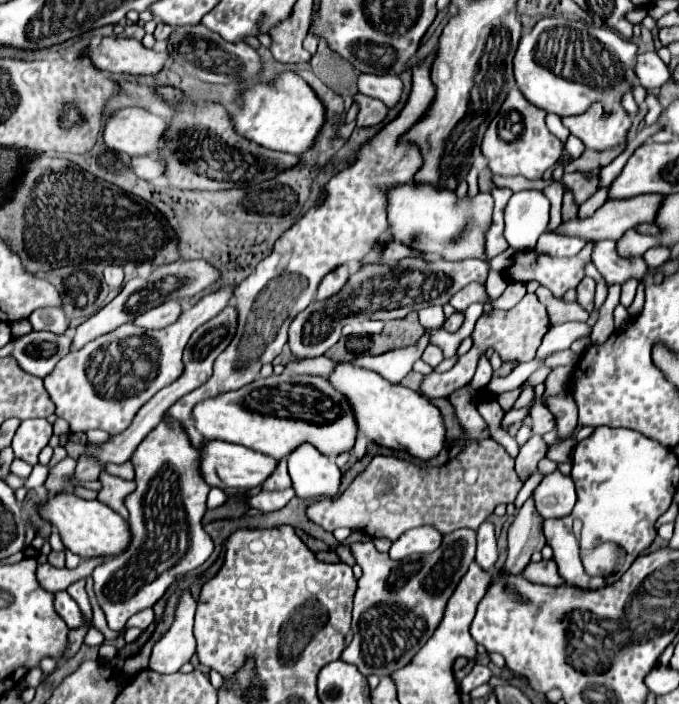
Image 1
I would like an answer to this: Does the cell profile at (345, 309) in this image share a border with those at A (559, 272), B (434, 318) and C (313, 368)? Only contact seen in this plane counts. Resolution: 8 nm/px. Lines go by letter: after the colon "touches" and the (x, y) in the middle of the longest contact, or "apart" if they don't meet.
A: touches (511, 262)
B: touches (430, 304)
C: touches (308, 359)

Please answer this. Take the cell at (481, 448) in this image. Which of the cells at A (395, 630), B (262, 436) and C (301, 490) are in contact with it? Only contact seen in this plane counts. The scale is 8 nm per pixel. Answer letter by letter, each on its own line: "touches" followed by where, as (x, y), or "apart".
A: touches (459, 528)
B: apart
C: touches (325, 497)

